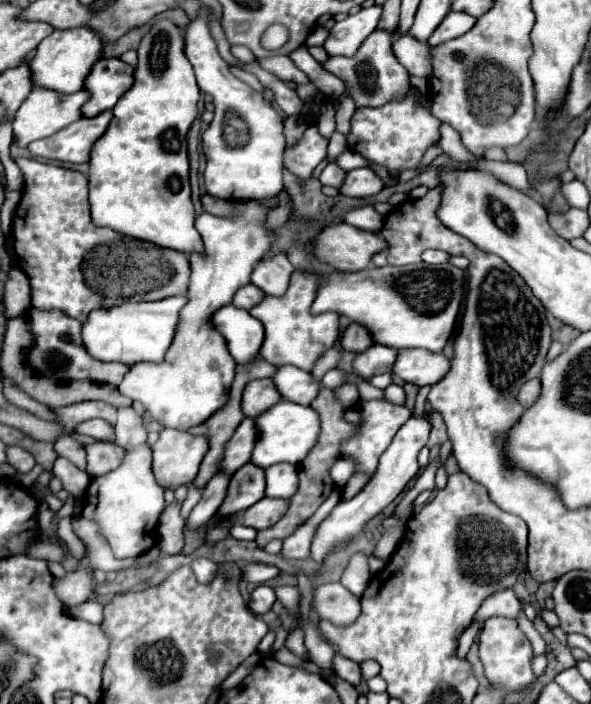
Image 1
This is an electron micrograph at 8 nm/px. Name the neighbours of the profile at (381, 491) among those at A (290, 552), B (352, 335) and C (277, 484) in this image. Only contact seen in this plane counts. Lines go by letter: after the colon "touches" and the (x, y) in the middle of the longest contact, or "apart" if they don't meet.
A: touches (317, 529)
B: apart
C: apart

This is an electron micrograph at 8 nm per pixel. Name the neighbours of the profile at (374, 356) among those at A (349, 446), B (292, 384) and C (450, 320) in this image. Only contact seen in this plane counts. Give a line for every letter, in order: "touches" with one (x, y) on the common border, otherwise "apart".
A: apart
B: apart
C: touches (386, 346)

